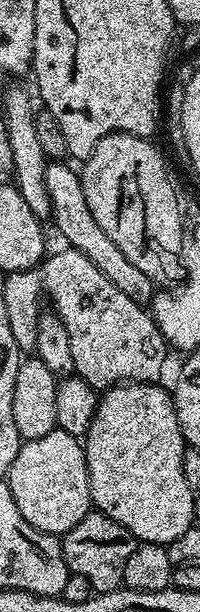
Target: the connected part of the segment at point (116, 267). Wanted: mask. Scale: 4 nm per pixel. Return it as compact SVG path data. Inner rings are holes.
M49 161L45 165L47 197L51 197L51 223L57 226L58 233L69 242L66 244L72 250L83 253L83 257L87 257L87 261L91 261L91 265L95 265L95 269L99 269L103 277L107 277L107 281L111 281L111 285L119 289L119 293L131 297L131 301L136 303L152 304L155 284L151 277L147 277L147 273L142 273L135 265L131 265L131 261L123 257L115 241L111 241L111 237L103 233L99 221L95 221L95 213L91 213L91 205L87 205L87 197L83 197L80 174L76 170L72 171L67 164L65 161Z

